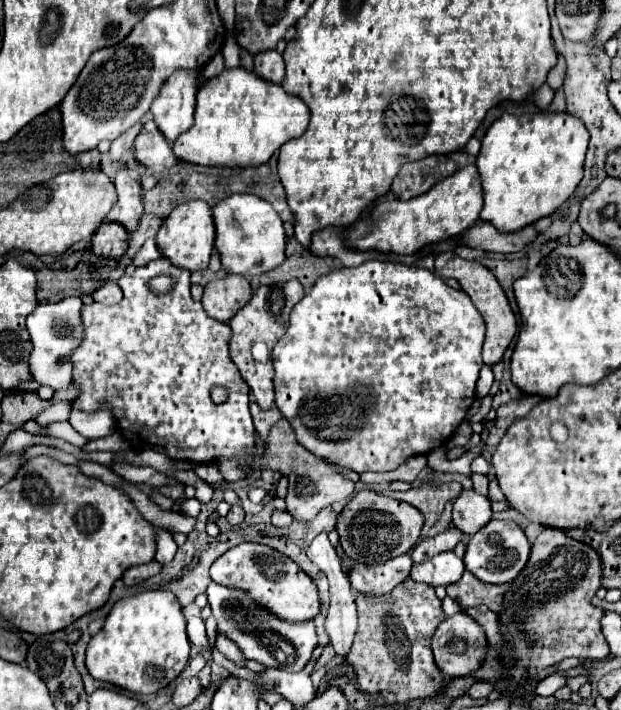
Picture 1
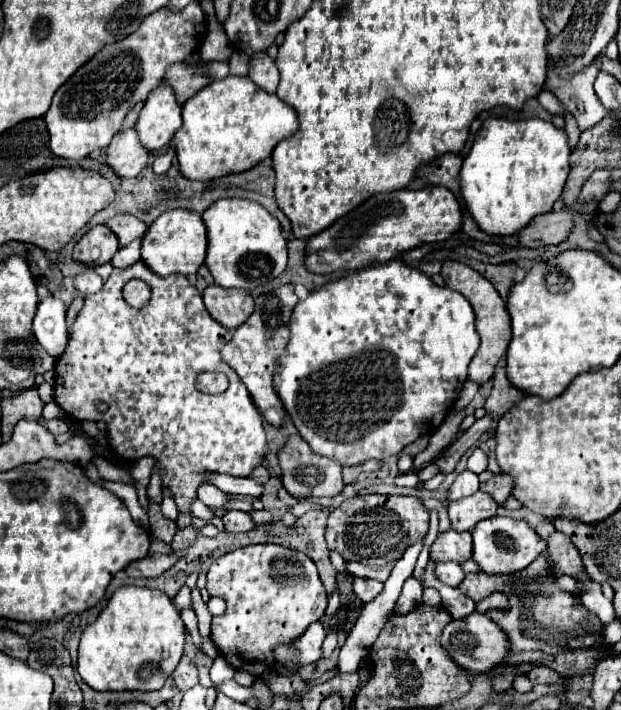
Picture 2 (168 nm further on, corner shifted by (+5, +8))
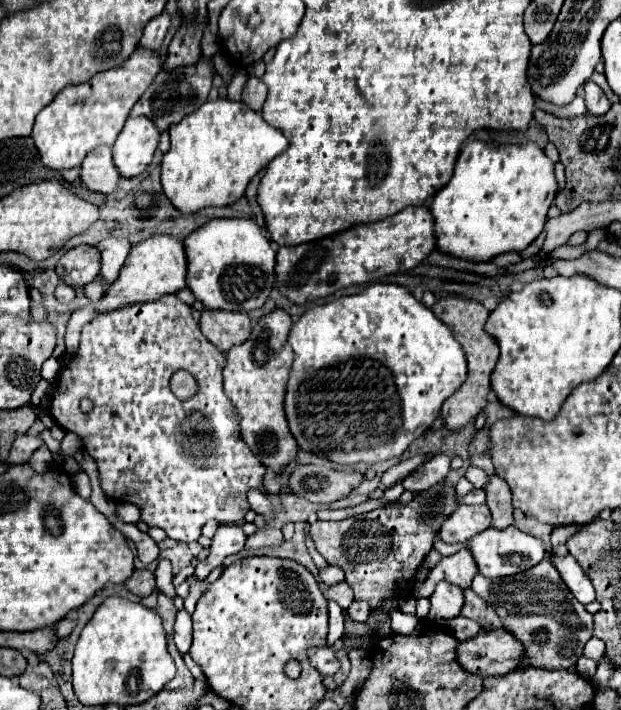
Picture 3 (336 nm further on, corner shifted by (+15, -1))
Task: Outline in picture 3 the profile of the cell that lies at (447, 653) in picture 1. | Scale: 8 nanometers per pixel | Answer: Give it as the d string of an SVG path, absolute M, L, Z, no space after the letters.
M508 630L480 632L458 646L458 662L464 670L478 676L502 676L520 666L526 650Z

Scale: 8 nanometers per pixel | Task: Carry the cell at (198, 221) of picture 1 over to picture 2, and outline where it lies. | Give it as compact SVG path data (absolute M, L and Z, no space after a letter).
M170 209L162 213L142 239L142 259L158 275L196 273L206 257L206 225L202 215L192 209Z

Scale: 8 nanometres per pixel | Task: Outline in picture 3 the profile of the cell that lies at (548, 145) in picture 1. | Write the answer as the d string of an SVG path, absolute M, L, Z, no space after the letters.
M480 140L468 142L460 152L454 176L436 192L430 206L436 222L436 248L442 254L472 262L490 262L498 254L522 252L544 230L554 196L554 162L536 144L492 146Z

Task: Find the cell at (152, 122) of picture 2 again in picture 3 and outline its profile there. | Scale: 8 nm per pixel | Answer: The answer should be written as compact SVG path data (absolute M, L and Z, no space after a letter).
M148 118L126 120L124 130L112 146L112 158L118 174L122 178L134 178L146 170L152 162L154 150L158 148L160 132Z

